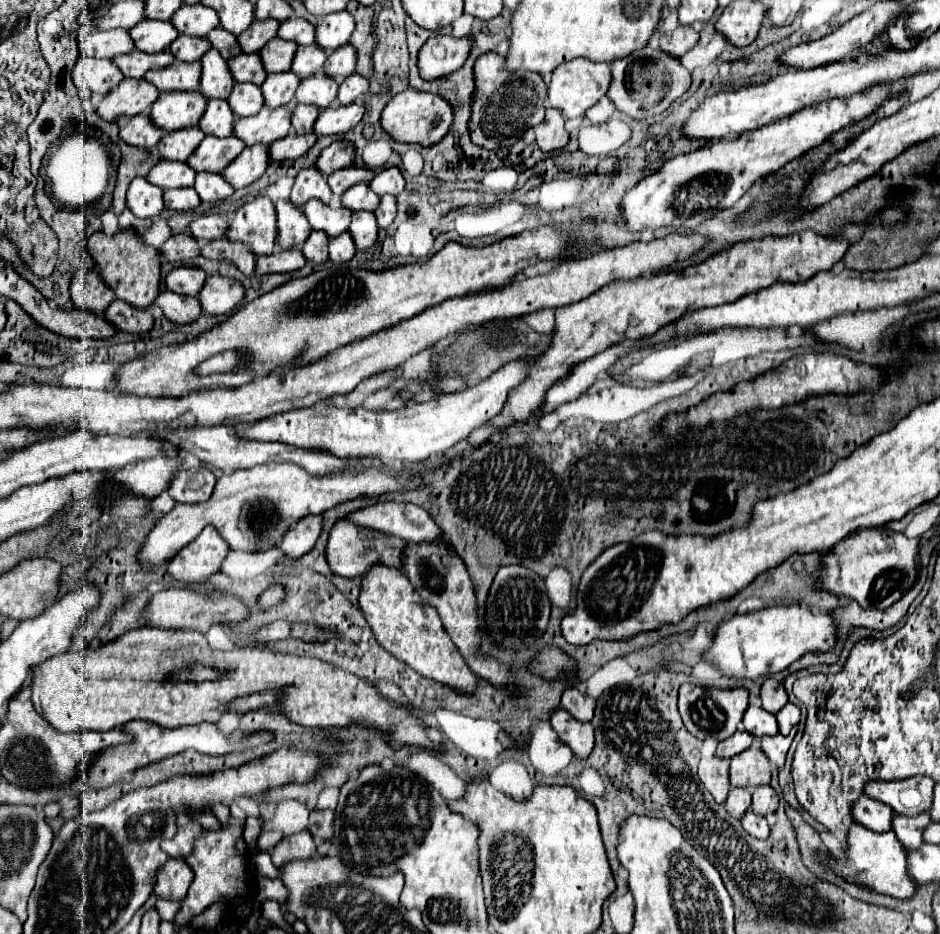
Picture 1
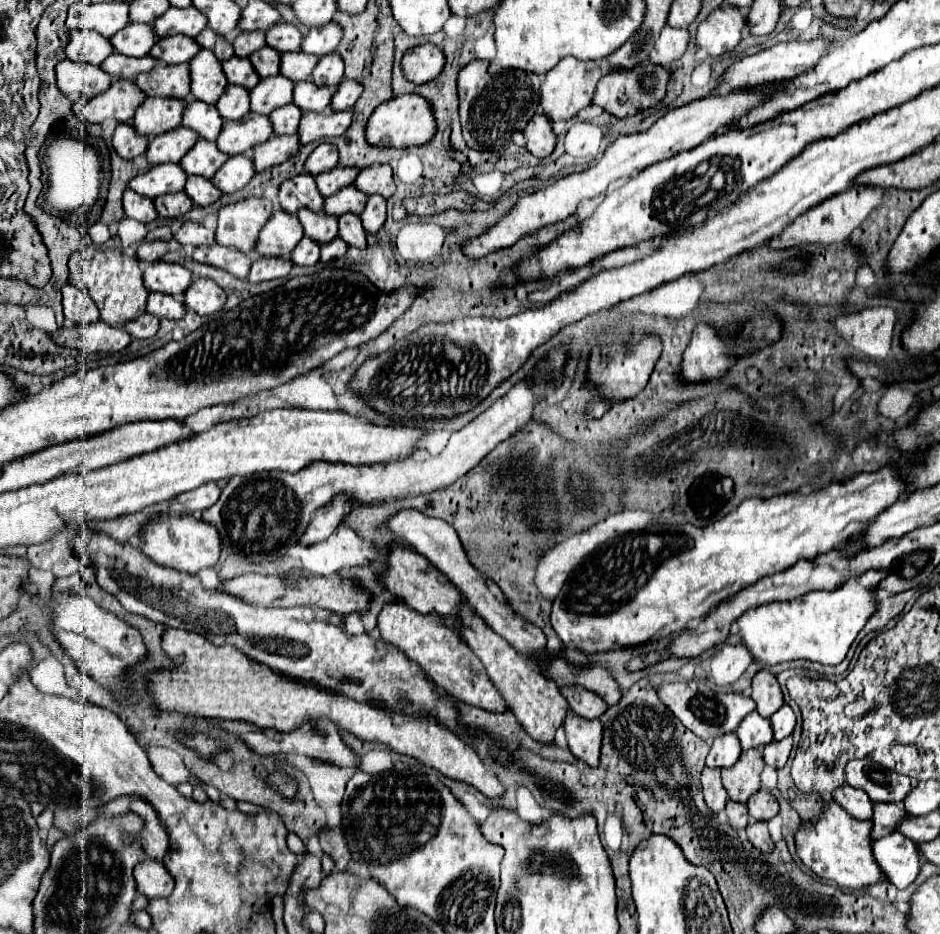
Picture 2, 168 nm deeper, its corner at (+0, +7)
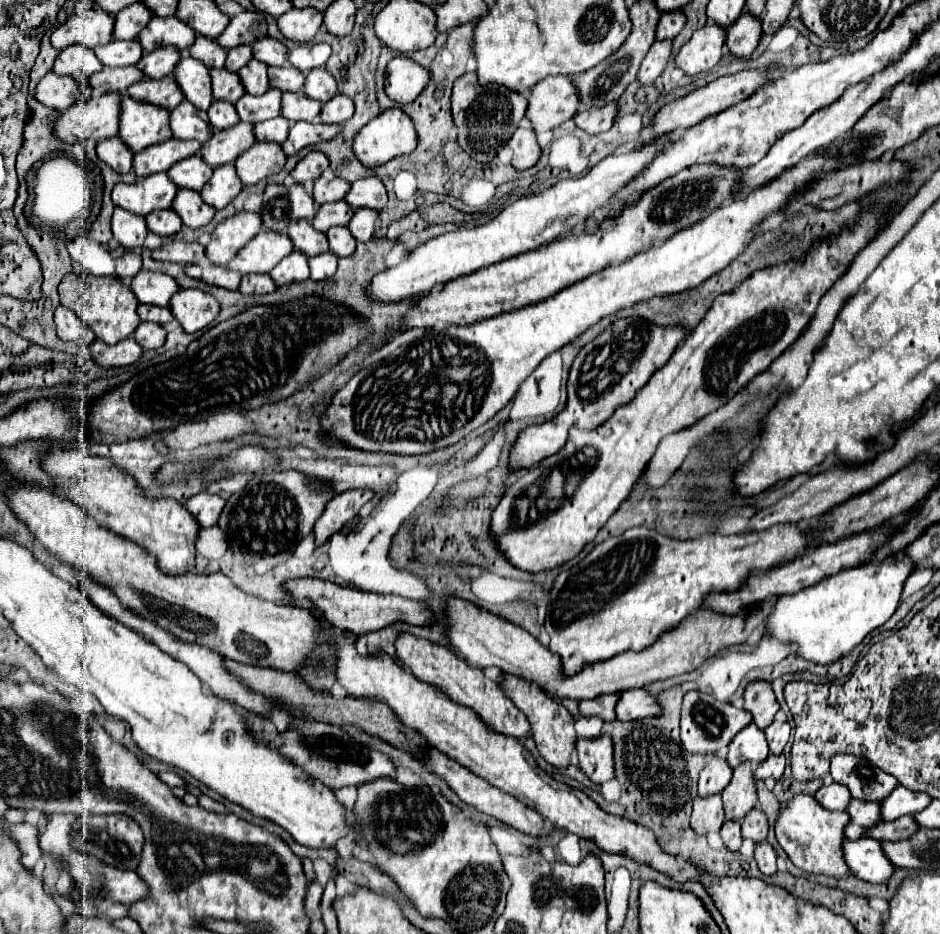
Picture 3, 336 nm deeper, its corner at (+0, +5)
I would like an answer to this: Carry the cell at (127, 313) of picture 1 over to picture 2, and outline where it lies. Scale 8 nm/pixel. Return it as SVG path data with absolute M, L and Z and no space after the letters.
M143 313L139 319L127 323L125 329L131 333L133 339L149 339L149 337L153 337L157 333L159 319L149 315L149 313Z

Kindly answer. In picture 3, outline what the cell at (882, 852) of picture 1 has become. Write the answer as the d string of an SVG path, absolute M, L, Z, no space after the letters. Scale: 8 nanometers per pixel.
M797 795L793 801L789 801L787 807L781 809L779 819L775 823L775 835L779 845L793 861L793 865L803 869L805 873L827 877L851 877L853 873L843 859L843 841L847 823L849 823L847 813L827 811L811 795Z

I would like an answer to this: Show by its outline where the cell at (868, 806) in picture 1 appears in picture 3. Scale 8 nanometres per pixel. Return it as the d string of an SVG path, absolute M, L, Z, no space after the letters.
M831 783L831 785L823 785L815 793L815 799L829 811L845 811L849 801L851 801L851 793L845 785Z

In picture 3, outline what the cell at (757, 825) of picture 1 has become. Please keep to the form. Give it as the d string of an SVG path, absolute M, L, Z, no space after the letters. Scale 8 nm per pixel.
M761 841L755 845L755 861L757 861L761 873L765 873L765 875L773 875L777 871L775 851L767 841Z

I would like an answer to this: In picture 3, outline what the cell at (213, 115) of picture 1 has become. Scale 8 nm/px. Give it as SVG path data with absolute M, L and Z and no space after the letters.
M183 101L171 111L169 123L177 139L197 139L201 145L205 145L213 135L213 127L209 123L207 111L193 107L193 103L189 101Z

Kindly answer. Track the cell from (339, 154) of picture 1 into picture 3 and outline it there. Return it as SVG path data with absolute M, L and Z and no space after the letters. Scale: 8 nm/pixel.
M311 151L307 153L297 167L291 171L291 177L301 183L301 185L311 185L311 181L315 181L317 177L321 177L321 173L329 167L329 159L323 151Z

